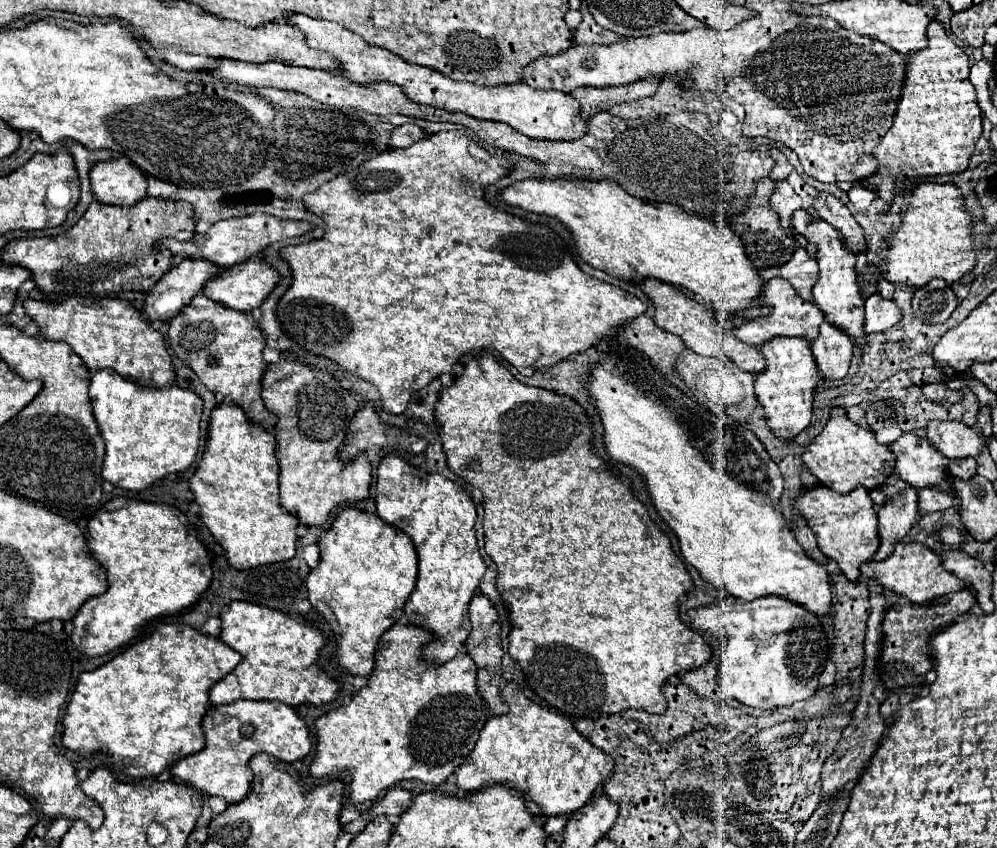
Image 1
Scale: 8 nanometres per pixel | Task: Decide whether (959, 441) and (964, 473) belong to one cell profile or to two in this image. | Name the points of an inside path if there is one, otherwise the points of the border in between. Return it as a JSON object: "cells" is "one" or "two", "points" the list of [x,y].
{"cells":"two","points":[[948,460],[958,458],[969,458],[970,456],[975,458]]}

